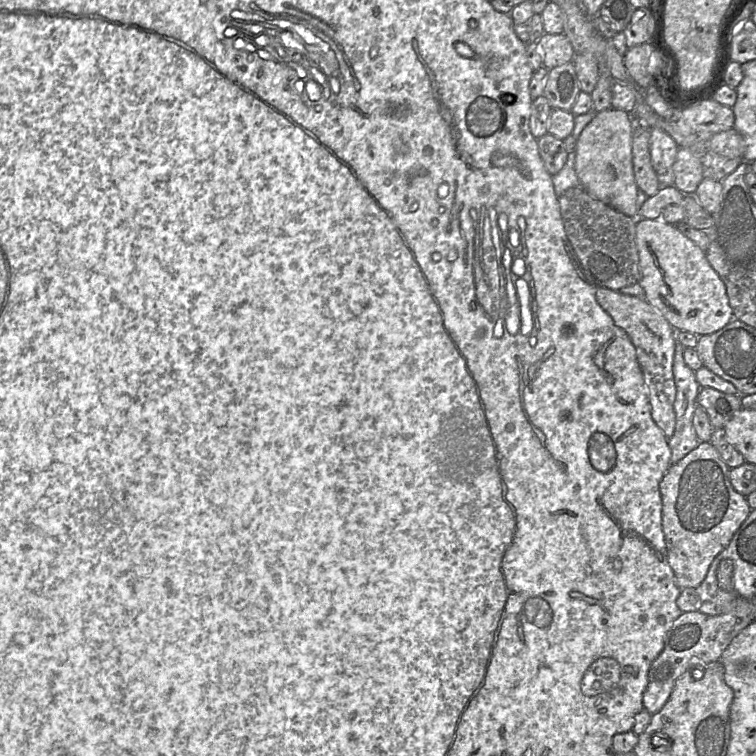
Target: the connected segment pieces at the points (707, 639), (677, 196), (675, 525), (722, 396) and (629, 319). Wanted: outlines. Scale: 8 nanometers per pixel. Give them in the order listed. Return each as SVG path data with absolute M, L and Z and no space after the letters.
M738 597L734 607L720 615L707 615L700 611L682 612L667 632L663 650L649 668L648 683L643 693L644 709L652 715L659 712L669 699L675 681L684 672L695 665L719 662L734 637L753 621L752 606L743 597Z
M661 186L654 196L649 197L639 208L639 218L656 219L668 224L685 221L683 200L685 194L675 186Z
M701 442L679 462L671 464L660 482L667 559L680 589L696 588L703 582L713 559L729 545L752 510L747 498L732 486L729 472L730 468L721 459L713 443Z
M702 387L697 404L705 409L715 431L722 431L732 416L741 410L741 395L726 394L711 387Z
M596 287L595 297L601 308L613 319L614 324L623 329L630 338L648 387L651 416L665 437L669 439L675 429L676 387L673 376L673 359L676 339L674 328L642 296L631 296L604 287Z

